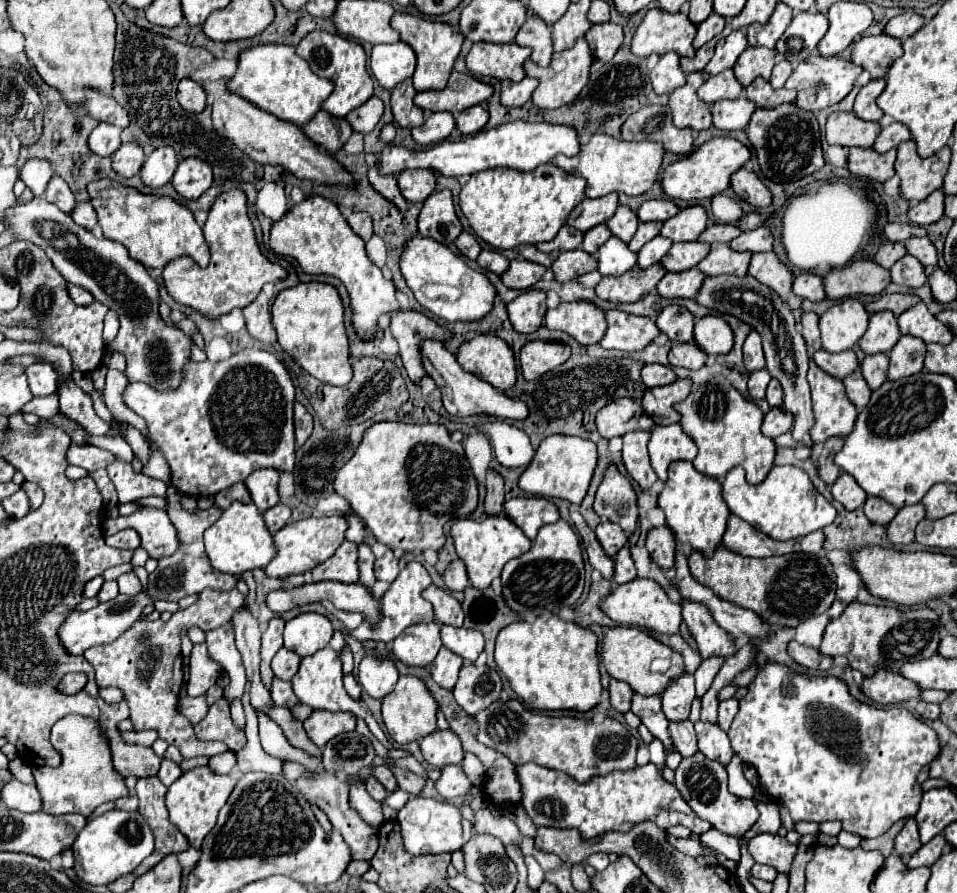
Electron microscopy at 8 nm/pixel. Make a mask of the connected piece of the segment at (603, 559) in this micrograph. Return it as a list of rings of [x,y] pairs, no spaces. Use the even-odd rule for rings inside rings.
[[[574,512],[572,518],[574,518],[574,524],[576,524],[576,530],[578,530],[578,526],[580,526],[580,536],[582,536],[584,546],[586,546],[588,562],[592,564],[592,568],[600,570],[606,580],[612,580],[612,576],[614,576],[614,558],[610,558],[610,556],[604,554],[602,546],[600,546],[598,540],[596,540],[596,534],[586,526],[584,518],[582,518],[578,512]]]

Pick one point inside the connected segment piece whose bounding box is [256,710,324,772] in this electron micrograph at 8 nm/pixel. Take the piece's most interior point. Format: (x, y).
(273, 740)

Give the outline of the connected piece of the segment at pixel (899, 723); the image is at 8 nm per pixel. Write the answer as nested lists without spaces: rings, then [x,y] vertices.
[[[776,662],[762,664],[758,676],[748,686],[748,694],[740,700],[740,710],[738,710],[734,722],[732,722],[730,730],[728,730],[728,738],[730,738],[730,744],[732,744],[734,752],[742,758],[742,762],[746,762],[746,764],[750,764],[750,766],[756,768],[758,778],[760,778],[760,790],[764,794],[768,794],[774,802],[786,806],[788,812],[790,812],[790,816],[792,816],[792,820],[794,820],[794,824],[796,822],[840,820],[842,826],[844,826],[844,830],[854,832],[854,834],[860,834],[864,838],[876,838],[882,832],[886,832],[896,820],[916,814],[918,804],[920,804],[920,798],[922,798],[922,790],[920,790],[920,784],[916,782],[916,776],[918,776],[920,768],[926,766],[926,764],[930,764],[936,758],[936,754],[940,752],[936,732],[926,722],[922,722],[912,712],[908,712],[906,708],[892,706],[892,708],[886,710],[886,708],[868,706],[868,704],[856,700],[848,692],[848,684],[844,680],[840,680],[840,678],[834,678],[834,676],[828,676],[828,678],[806,676],[806,674],[800,674],[800,672],[792,672],[792,668],[782,666],[782,664],[776,664]]]

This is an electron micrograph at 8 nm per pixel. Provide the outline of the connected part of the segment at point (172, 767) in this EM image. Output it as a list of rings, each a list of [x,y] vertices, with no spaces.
[[[164,758],[162,764],[160,764],[160,770],[158,770],[158,778],[160,778],[166,786],[170,786],[170,784],[176,782],[180,776],[182,776],[182,768],[180,768],[176,762]]]

